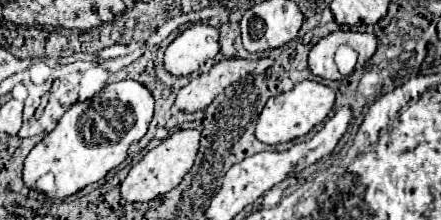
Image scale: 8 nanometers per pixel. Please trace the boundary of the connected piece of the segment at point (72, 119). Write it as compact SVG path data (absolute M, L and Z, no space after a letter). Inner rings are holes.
M131 79L105 85L93 99L71 105L57 127L31 149L23 167L23 183L47 197L65 199L85 185L101 181L127 159L129 145L147 133L151 117L153 95L145 85Z

